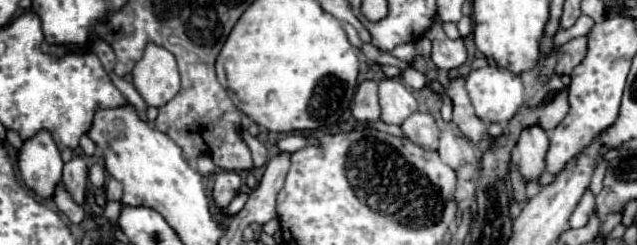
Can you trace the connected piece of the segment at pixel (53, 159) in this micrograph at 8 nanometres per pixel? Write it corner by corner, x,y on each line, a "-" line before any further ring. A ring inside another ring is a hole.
47,130
25,140
17,150
17,164
23,182
41,198
53,198
57,182
61,182
63,160
53,136

